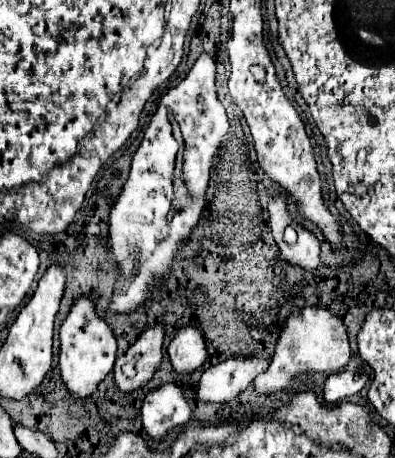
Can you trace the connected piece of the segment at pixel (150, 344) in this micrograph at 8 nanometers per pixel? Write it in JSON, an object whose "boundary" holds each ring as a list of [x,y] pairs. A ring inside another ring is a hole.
{"boundary":[[[148,327],[136,339],[136,343],[122,357],[116,359],[114,377],[116,377],[116,385],[122,393],[136,391],[136,389],[144,387],[154,377],[154,373],[158,371],[158,367],[162,363],[162,343],[164,343],[164,329],[162,327]],[[136,357],[138,357],[136,375],[134,375],[134,379],[126,379],[120,371],[120,367]]]}

